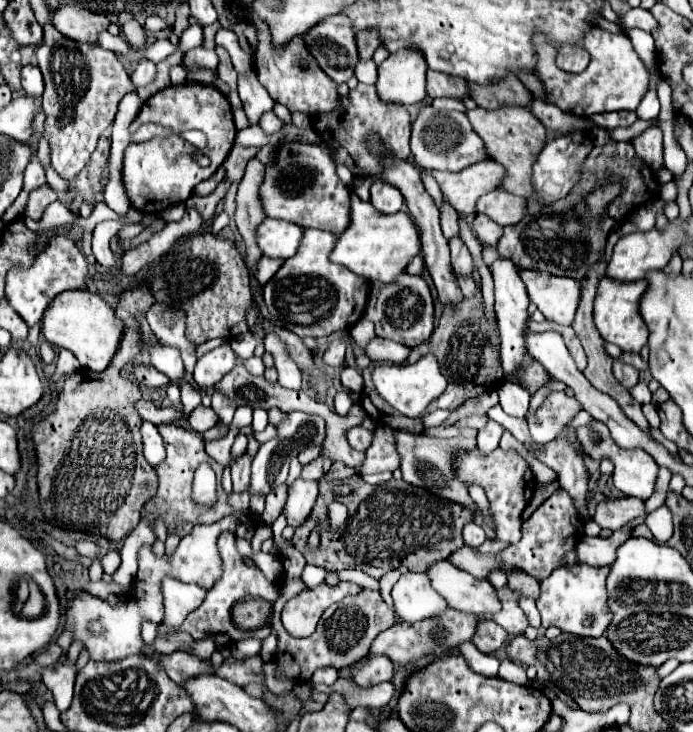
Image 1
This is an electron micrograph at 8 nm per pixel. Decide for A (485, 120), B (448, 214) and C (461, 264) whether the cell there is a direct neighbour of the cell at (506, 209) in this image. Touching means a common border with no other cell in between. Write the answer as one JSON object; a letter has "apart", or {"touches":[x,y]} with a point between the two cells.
{"A":{"touches":[515,194]},"B":"apart","C":"apart"}

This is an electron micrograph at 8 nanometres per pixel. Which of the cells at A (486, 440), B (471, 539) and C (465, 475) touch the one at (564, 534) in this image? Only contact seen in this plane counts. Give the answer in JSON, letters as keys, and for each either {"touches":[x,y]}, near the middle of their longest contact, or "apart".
{"A":"apart","B":{"touches":[470,545]},"C":{"touches":[521,534]}}

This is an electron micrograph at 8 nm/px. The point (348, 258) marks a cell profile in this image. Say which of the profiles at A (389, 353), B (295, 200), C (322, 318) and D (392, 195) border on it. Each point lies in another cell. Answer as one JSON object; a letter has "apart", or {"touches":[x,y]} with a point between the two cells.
{"A":"apart","B":{"touches":[349,216]},"C":{"touches":[344,265]},"D":{"touches":[383,212]}}

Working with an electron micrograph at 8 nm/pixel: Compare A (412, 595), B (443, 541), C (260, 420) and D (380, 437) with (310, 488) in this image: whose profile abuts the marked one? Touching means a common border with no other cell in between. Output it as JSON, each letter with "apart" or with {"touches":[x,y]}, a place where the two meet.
{"A":"apart","B":{"touches":[318,494]},"C":"apart","D":"apart"}

